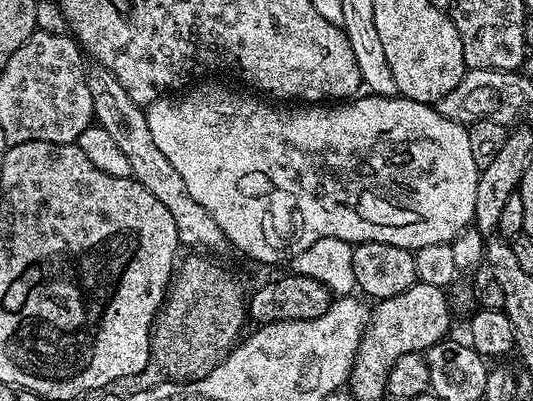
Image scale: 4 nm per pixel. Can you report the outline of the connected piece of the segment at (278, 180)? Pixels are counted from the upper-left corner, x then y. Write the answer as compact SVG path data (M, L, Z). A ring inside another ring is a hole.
M218 82L199 83L197 86L194 86L199 86L199 88L191 87L189 91L182 94L187 94L187 96L182 96L179 100L173 100L175 98L173 95L164 95L160 97L159 100L153 100L145 109L145 113L146 121L148 122L148 130L152 132L152 138L155 140L156 146L164 154L164 158L168 158L168 162L172 162L172 166L176 166L176 171L180 173L180 178L184 178L184 186L188 186L188 194L192 194L192 198L196 198L196 202L200 202L200 206L204 206L204 210L208 210L208 214L212 214L212 218L216 218L216 226L220 226L220 230L225 234L231 249L233 247L239 248L244 255L251 256L252 259L259 260L262 264L272 263L274 260L274 252L283 252L283 254L286 255L286 258L293 258L322 238L344 239L351 245L363 244L364 242L384 242L388 246L400 246L401 248L417 250L424 246L448 244L457 241L457 236L465 230L466 224L467 228L468 226L473 225L474 211L476 210L476 182L478 181L480 170L476 166L476 161L472 159L472 149L470 149L470 145L468 143L468 134L470 133L470 129L467 125L452 122L452 118L444 118L444 114L440 114L437 107L429 104L421 104L415 100L407 100L405 96L376 96L371 94L359 95L357 98L351 99L349 102L319 102L309 106L279 106L277 103L267 102L265 99L259 98L257 95L251 94L249 91L246 91L247 93L233 92L232 89L225 88L222 84L214 83Z

